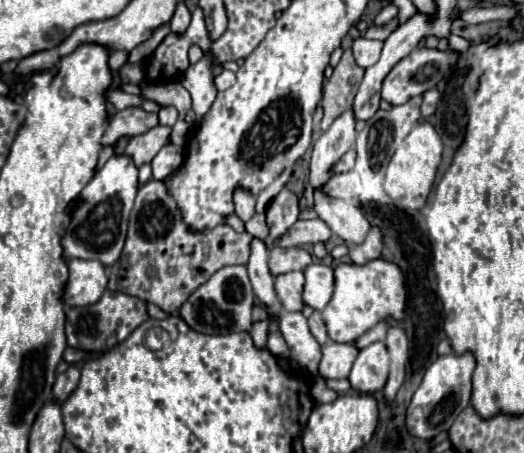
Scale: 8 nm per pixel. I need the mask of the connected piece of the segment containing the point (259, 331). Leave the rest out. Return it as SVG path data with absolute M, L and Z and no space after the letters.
M266 319L266 321L258 321L258 323L254 323L254 325L252 325L252 331L250 331L250 335L252 335L252 339L254 339L254 345L256 345L258 349L264 349L264 347L266 347L268 325L270 325L270 319Z

